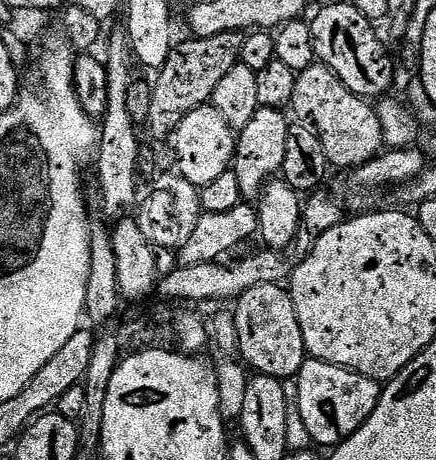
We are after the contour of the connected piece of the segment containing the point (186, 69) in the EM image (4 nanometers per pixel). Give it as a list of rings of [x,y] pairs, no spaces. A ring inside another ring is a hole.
[[[241,32],[218,34],[210,38],[189,38],[190,41],[177,42],[168,55],[163,67],[157,72],[152,83],[150,113],[146,119],[146,129],[156,139],[167,140],[178,124],[194,109],[205,106],[212,98],[219,81],[230,73],[239,62],[240,47],[244,43]]]

